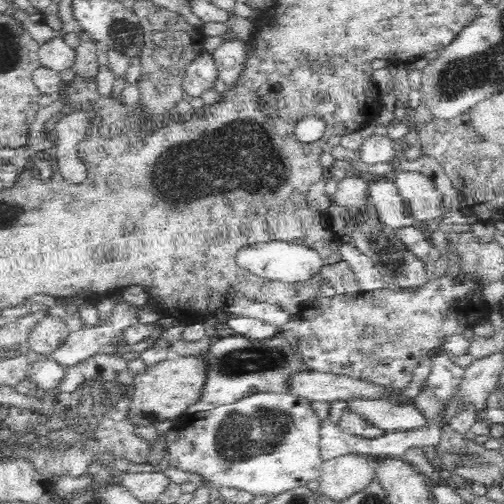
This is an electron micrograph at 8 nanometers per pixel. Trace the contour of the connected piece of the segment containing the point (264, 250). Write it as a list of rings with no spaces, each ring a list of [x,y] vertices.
[[[282,241],[244,246],[240,248],[235,259],[237,266],[248,273],[267,280],[279,281],[281,284],[306,282],[316,276],[322,266],[321,257],[315,250]]]

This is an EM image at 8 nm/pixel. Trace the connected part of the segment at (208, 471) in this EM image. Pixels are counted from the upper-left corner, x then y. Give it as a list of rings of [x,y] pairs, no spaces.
[[[263,392],[245,396],[242,400],[237,400],[234,404],[225,404],[209,411],[200,411],[196,414],[184,415],[182,420],[175,424],[167,434],[166,452],[168,452],[168,462],[177,471],[196,473],[208,482],[212,482],[218,490],[220,486],[230,486],[230,488],[238,488],[252,494],[277,494],[282,495],[284,492],[299,488],[307,487],[310,481],[317,480],[323,472],[323,464],[325,460],[320,455],[320,422],[322,419],[314,413],[312,401],[307,398],[296,396],[295,394],[284,392]]]

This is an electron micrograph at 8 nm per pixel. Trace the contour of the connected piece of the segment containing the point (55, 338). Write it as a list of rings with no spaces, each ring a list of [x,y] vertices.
[[[46,315],[28,331],[30,355],[34,357],[49,355],[61,346],[69,335],[64,319]]]

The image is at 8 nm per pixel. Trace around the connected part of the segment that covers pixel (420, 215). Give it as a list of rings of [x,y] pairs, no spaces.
[[[397,170],[393,180],[410,204],[415,220],[449,223],[446,222],[444,195],[431,178],[421,172]]]

